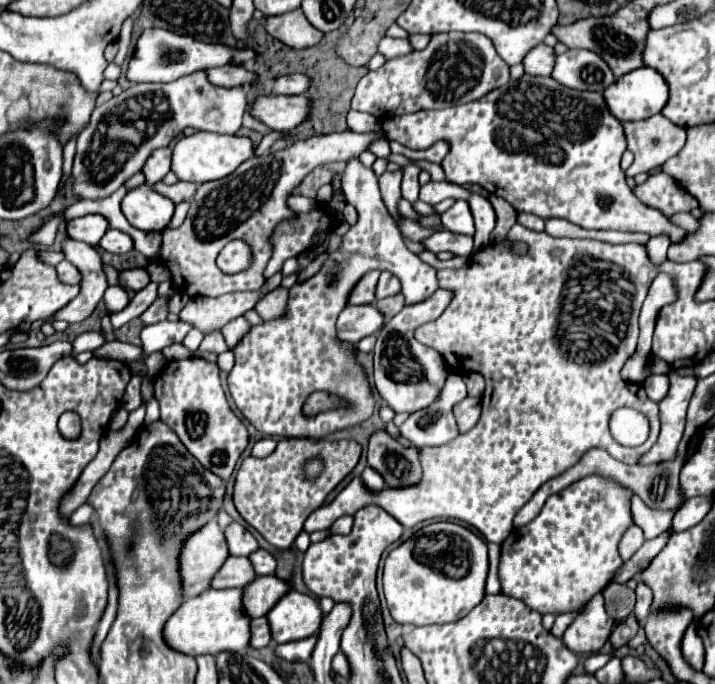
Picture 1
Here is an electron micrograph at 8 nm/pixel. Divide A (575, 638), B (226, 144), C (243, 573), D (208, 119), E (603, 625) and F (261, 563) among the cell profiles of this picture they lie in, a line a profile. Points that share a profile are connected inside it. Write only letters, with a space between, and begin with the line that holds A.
A E
B
C
D
F

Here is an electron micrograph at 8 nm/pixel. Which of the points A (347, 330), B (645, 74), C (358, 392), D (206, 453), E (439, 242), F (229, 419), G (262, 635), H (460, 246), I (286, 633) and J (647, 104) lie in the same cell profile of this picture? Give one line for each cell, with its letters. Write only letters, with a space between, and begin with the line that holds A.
A
B J
C
D F
E H
G
I

